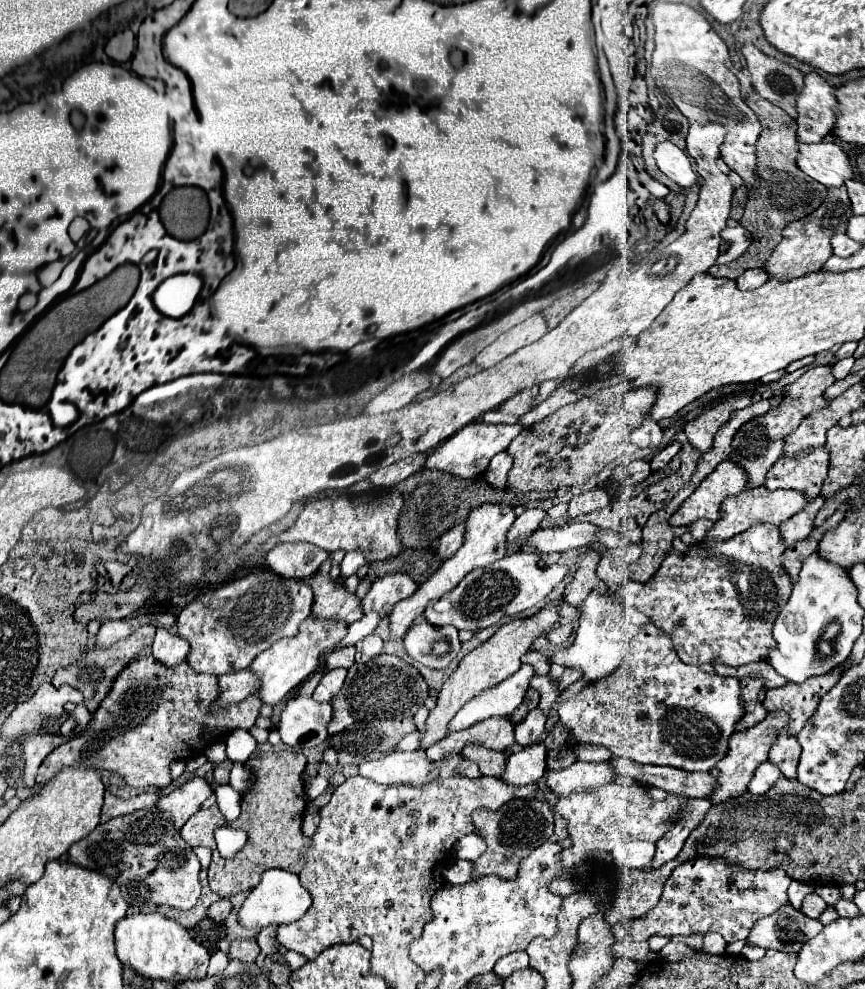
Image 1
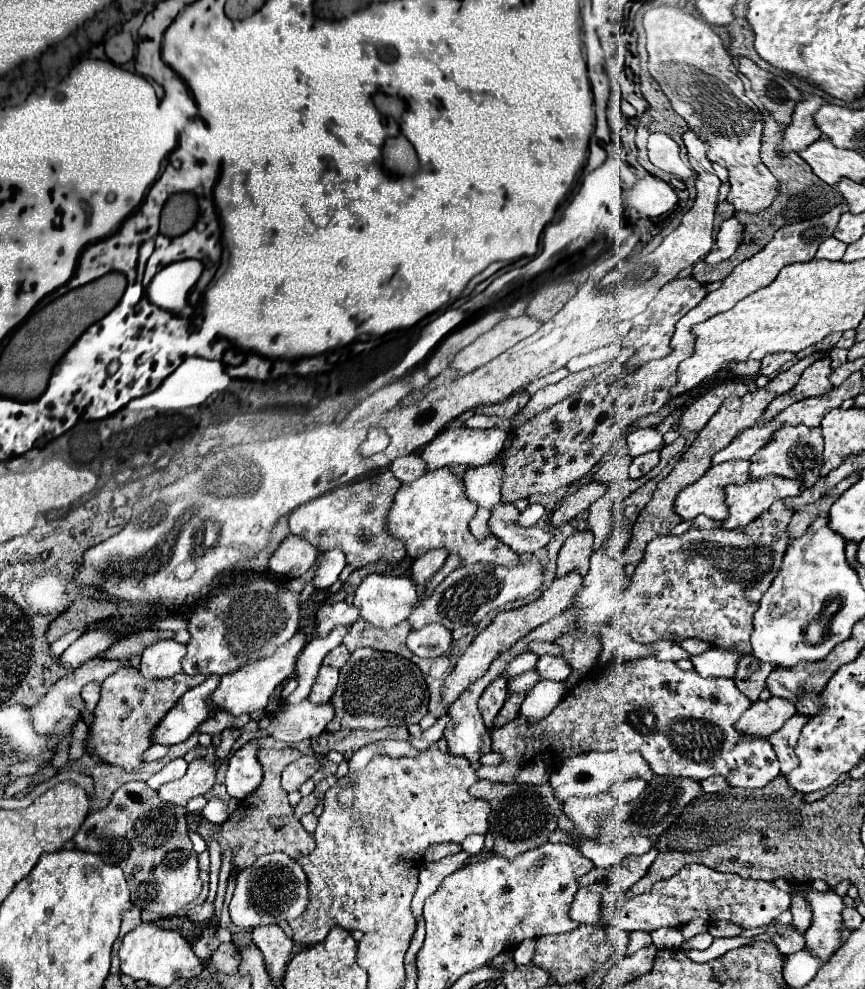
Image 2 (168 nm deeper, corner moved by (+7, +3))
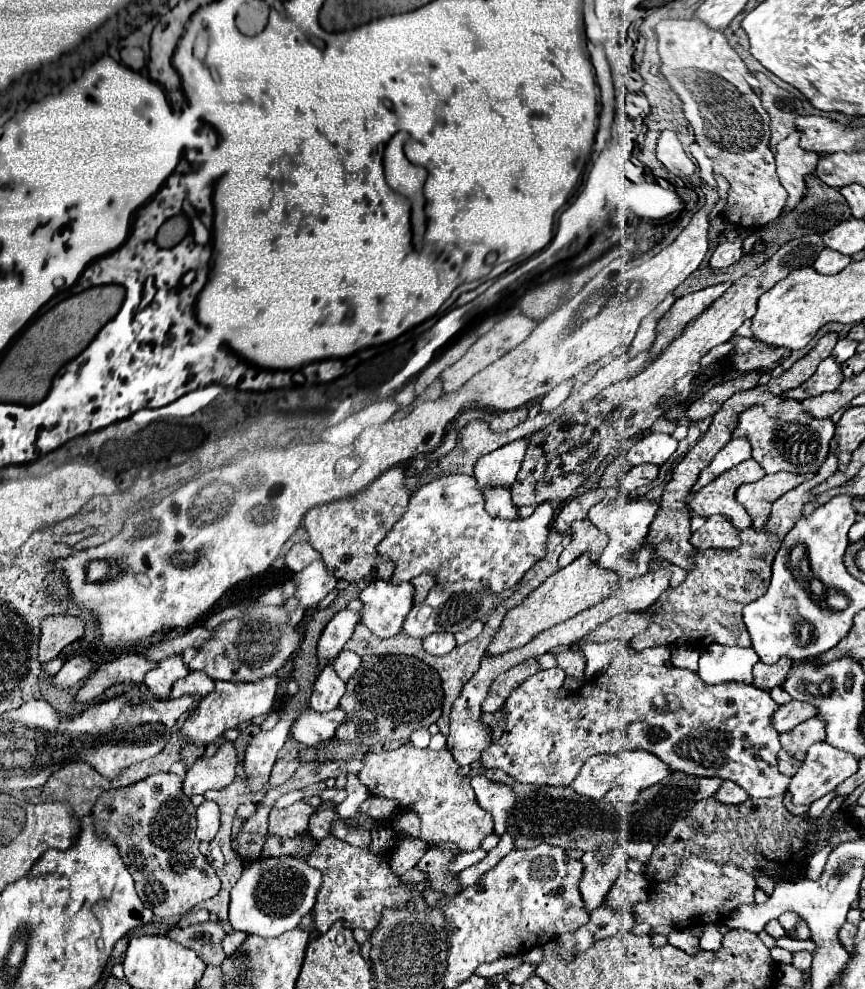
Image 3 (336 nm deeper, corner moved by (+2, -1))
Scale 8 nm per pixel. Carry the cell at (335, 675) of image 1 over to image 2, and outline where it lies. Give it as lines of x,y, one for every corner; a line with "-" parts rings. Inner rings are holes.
322,665
320,671
318,671
318,677
312,685
312,691
310,691
308,699
312,703
326,703
326,701
330,701
336,685
338,685
338,669

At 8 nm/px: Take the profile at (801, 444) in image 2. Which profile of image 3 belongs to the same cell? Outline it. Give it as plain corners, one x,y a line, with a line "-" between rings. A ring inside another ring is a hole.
771,397
763,405
753,405
739,415
733,439
747,437
753,449
753,459
765,469
765,473
803,473
813,475
825,461
829,441
835,435
835,423
831,419
811,417
801,409
801,401

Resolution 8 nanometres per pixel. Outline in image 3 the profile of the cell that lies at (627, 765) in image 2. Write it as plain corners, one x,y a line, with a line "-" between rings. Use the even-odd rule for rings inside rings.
619,751
613,755
593,755
585,761
579,777
571,783
571,787
585,797
591,799
603,799
603,795
615,787
615,785
631,785
635,789
647,789
653,787
655,783
659,783
661,779
665,779
667,775
671,775
673,771
669,769
667,763
663,763
661,759
657,759
653,753
649,751

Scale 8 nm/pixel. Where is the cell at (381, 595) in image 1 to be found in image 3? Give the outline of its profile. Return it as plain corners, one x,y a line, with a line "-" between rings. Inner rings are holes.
373,581
361,591
359,599
365,605
363,623
373,635
389,639
401,631
403,621
413,607
413,585

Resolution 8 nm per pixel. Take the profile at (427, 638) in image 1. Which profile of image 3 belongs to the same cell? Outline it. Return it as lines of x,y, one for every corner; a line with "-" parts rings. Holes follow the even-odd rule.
433,633
423,641
423,647
427,653
445,655
451,649
455,649
455,637
451,633

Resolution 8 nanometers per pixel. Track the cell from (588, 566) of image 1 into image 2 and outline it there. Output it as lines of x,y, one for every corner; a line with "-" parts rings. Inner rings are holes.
576,531
574,535
570,535
558,553
556,575
564,577
572,571
586,575
590,553
592,553
592,541
594,541
594,535
590,531

